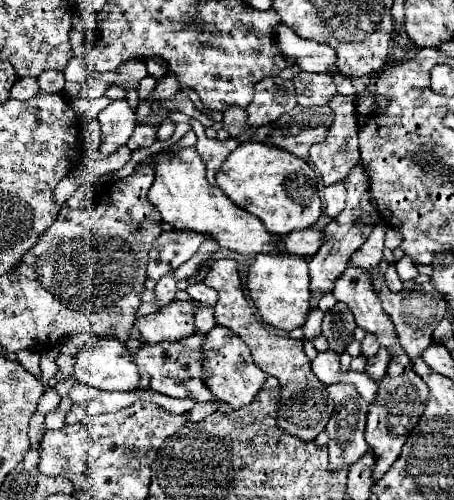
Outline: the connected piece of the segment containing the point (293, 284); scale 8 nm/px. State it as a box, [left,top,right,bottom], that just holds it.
[248,255,310,331]

